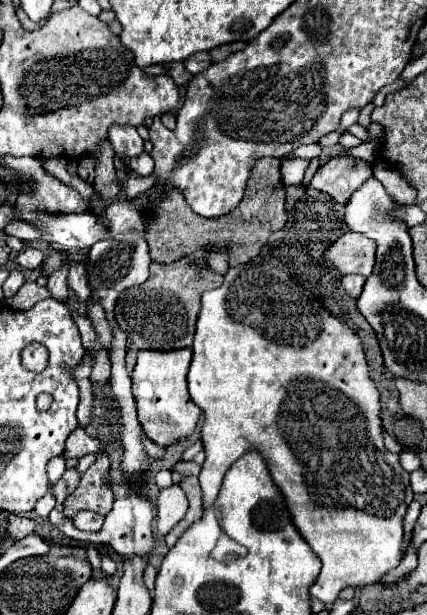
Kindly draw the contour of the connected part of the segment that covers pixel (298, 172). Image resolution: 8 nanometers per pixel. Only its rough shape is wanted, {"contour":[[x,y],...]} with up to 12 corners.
{"contour":[[281,160],[283,184],[301,184],[309,162]]}

